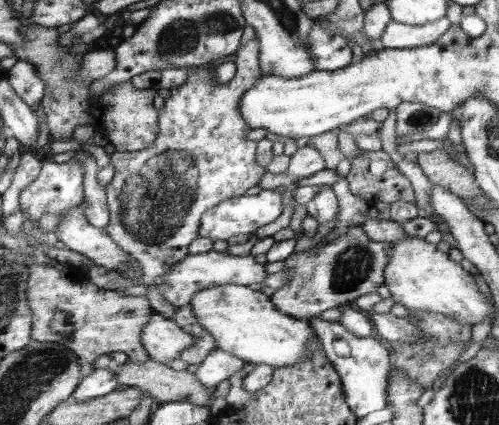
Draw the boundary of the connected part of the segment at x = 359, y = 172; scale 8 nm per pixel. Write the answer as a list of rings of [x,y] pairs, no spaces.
[[[361,150],[361,153],[351,157],[351,170],[346,179],[350,192],[369,204],[375,205],[379,202],[391,204],[398,200],[416,203],[415,193],[410,181],[395,168],[388,153],[380,151]]]

